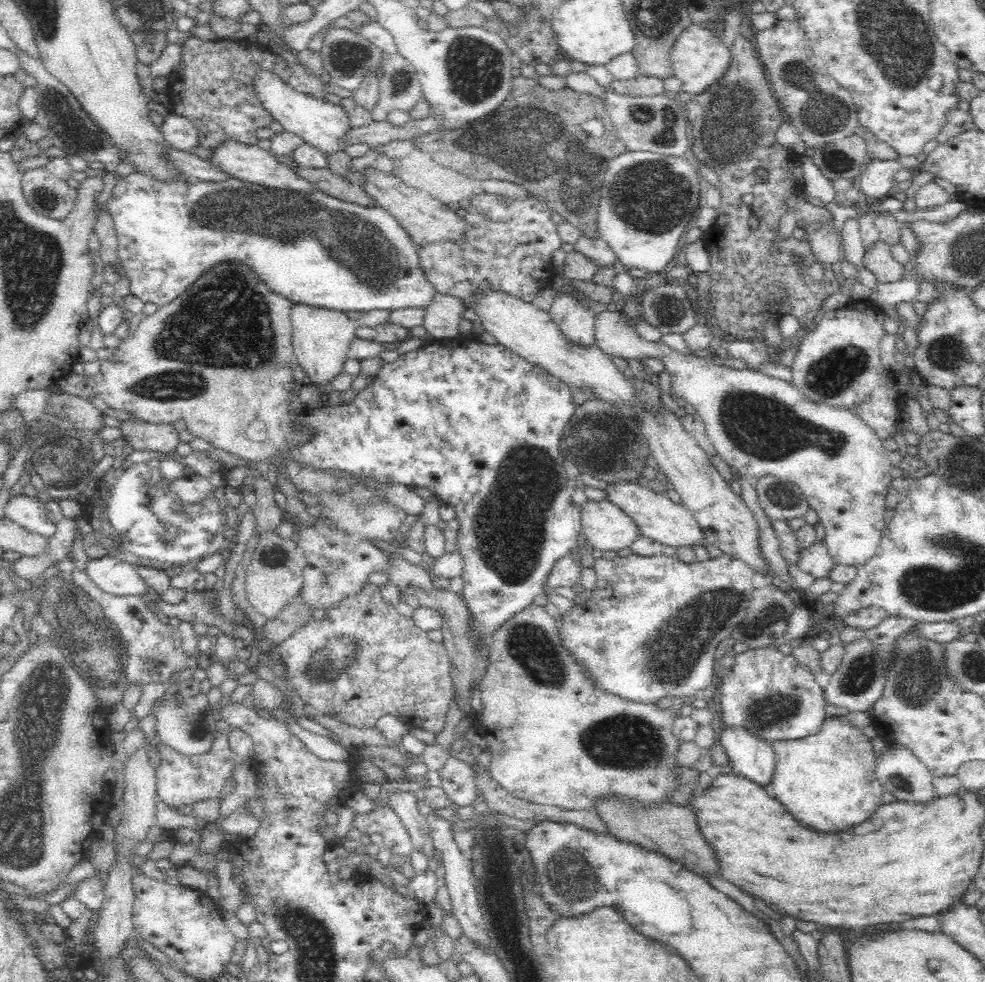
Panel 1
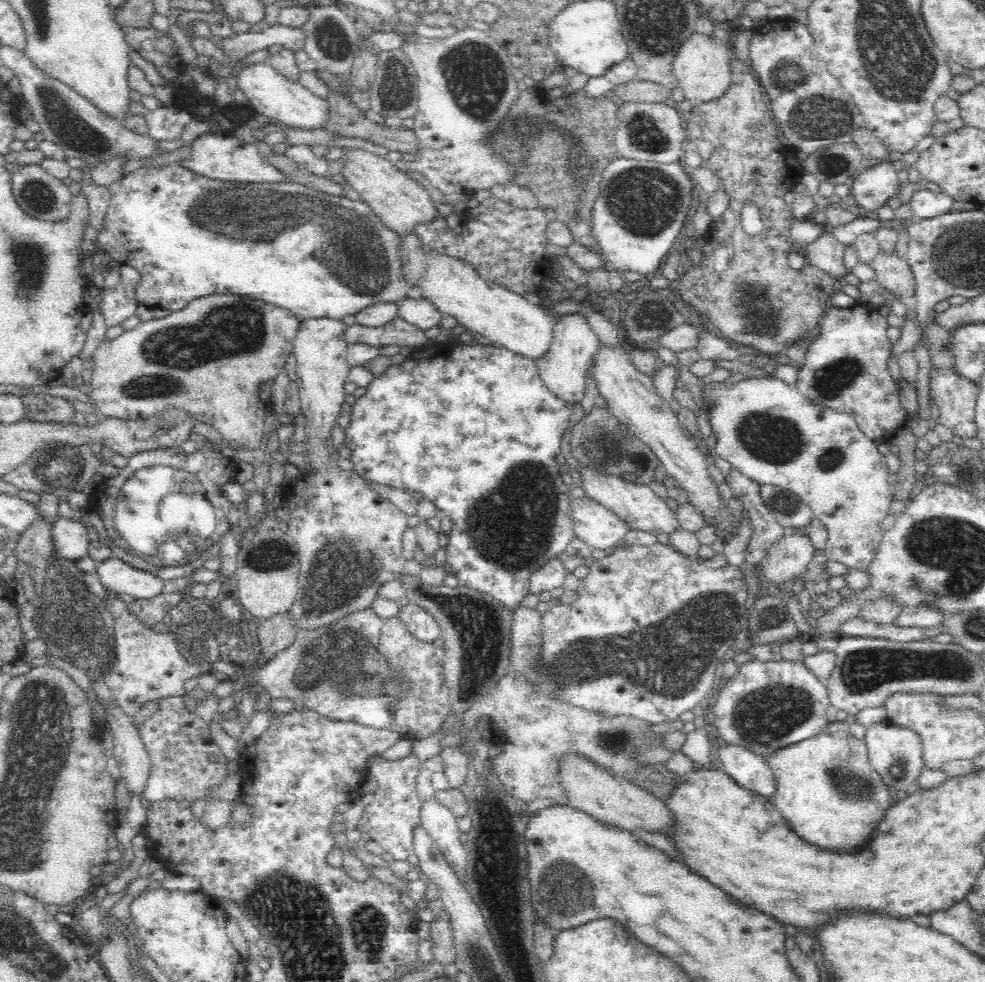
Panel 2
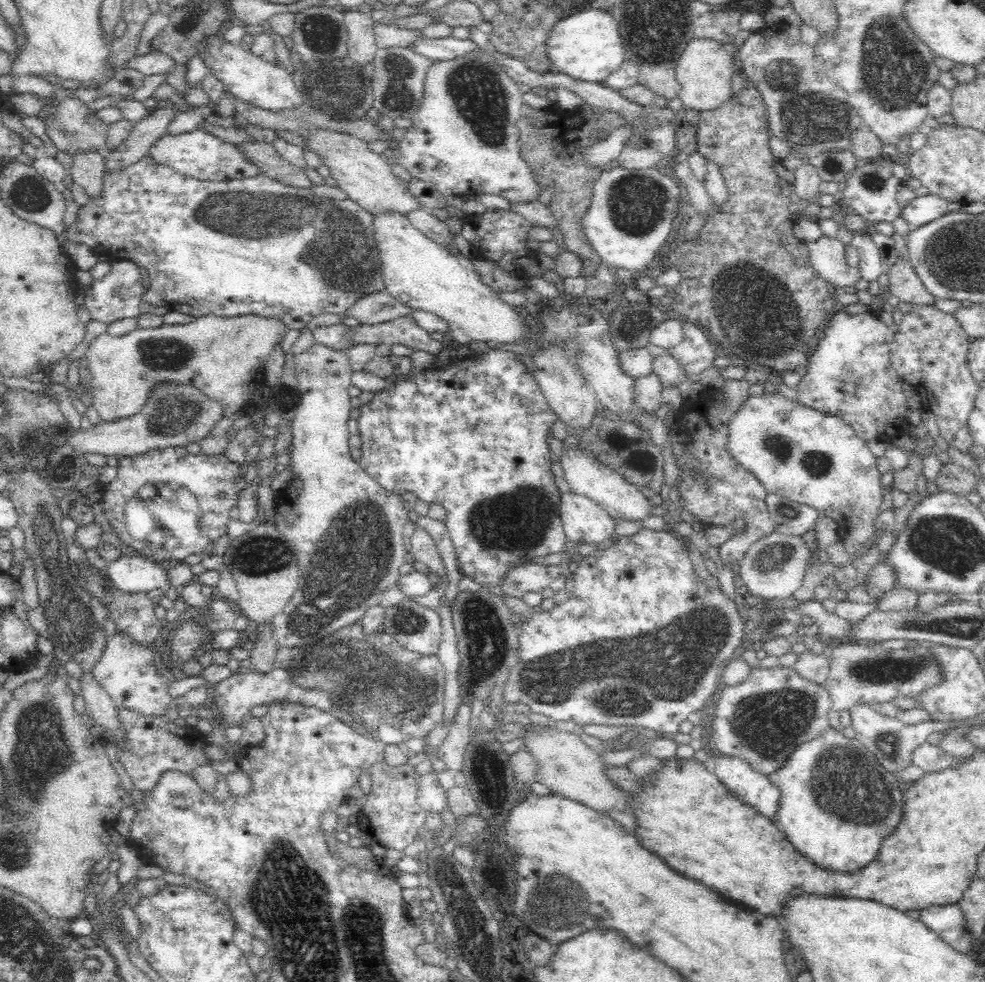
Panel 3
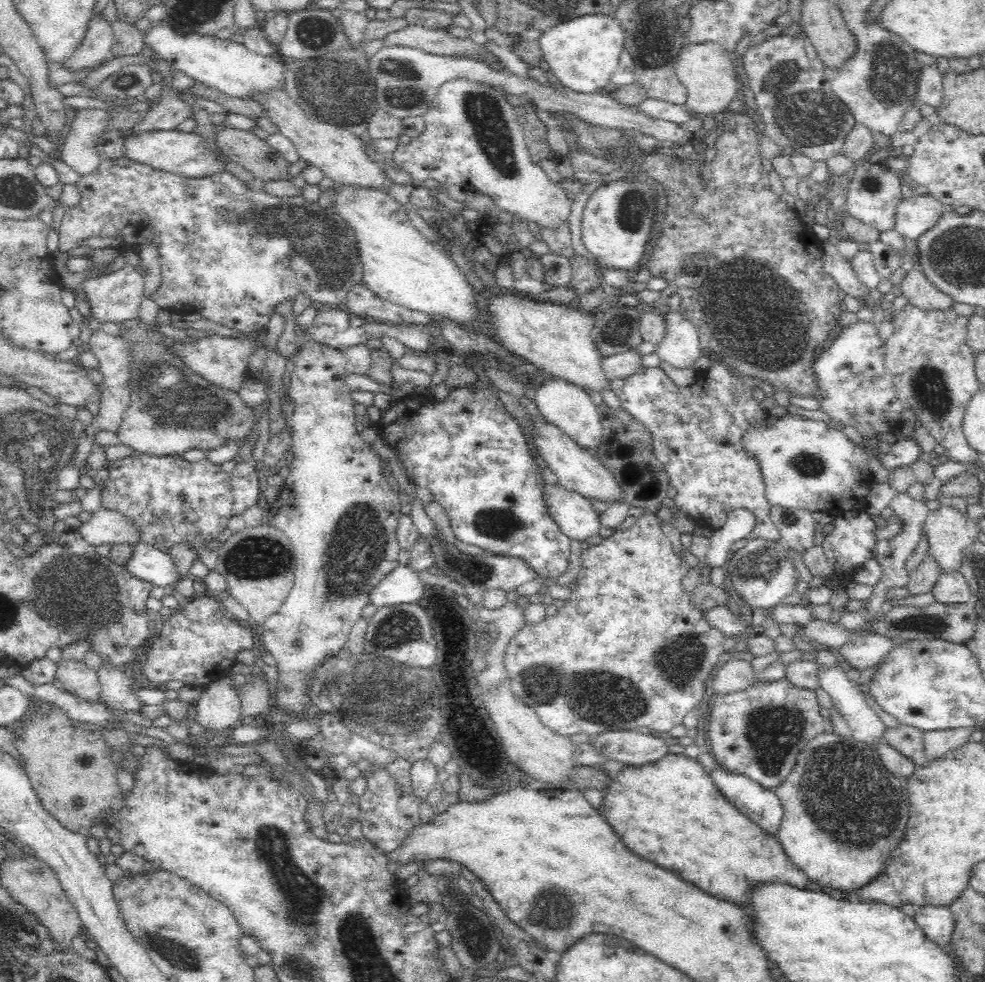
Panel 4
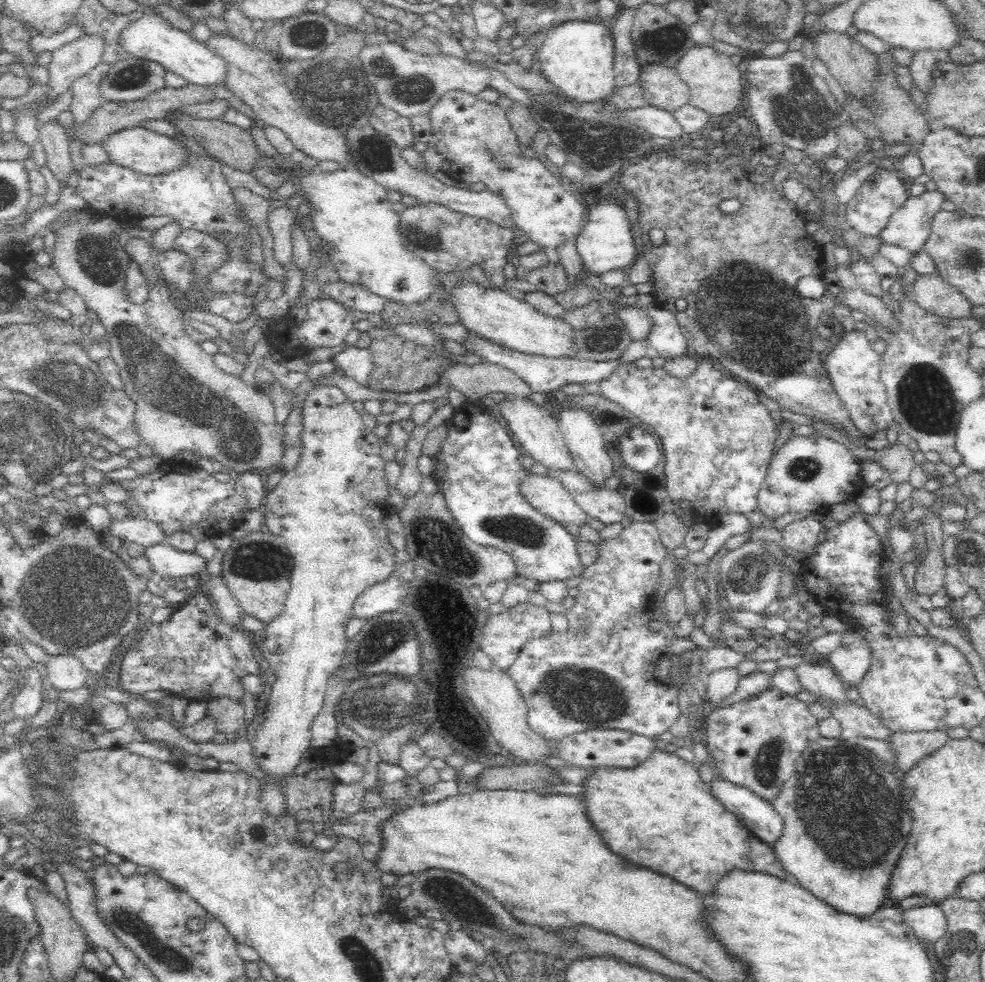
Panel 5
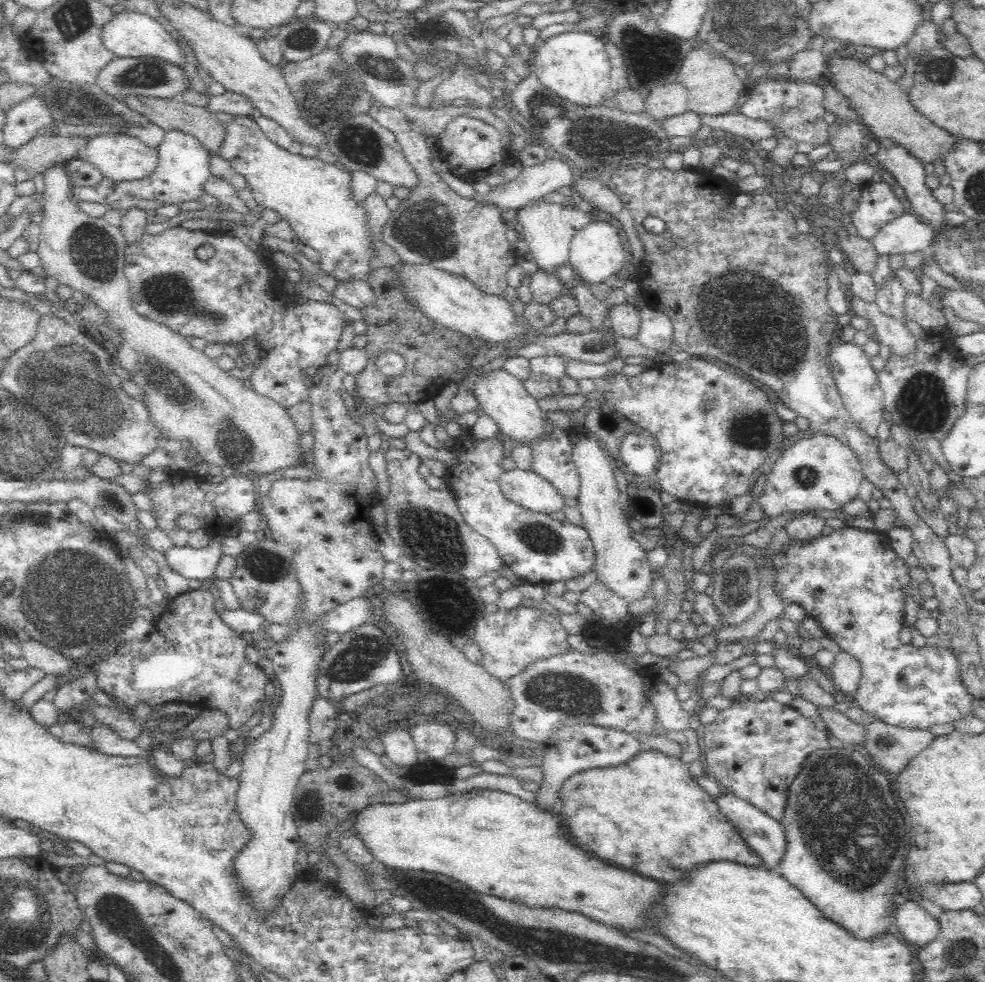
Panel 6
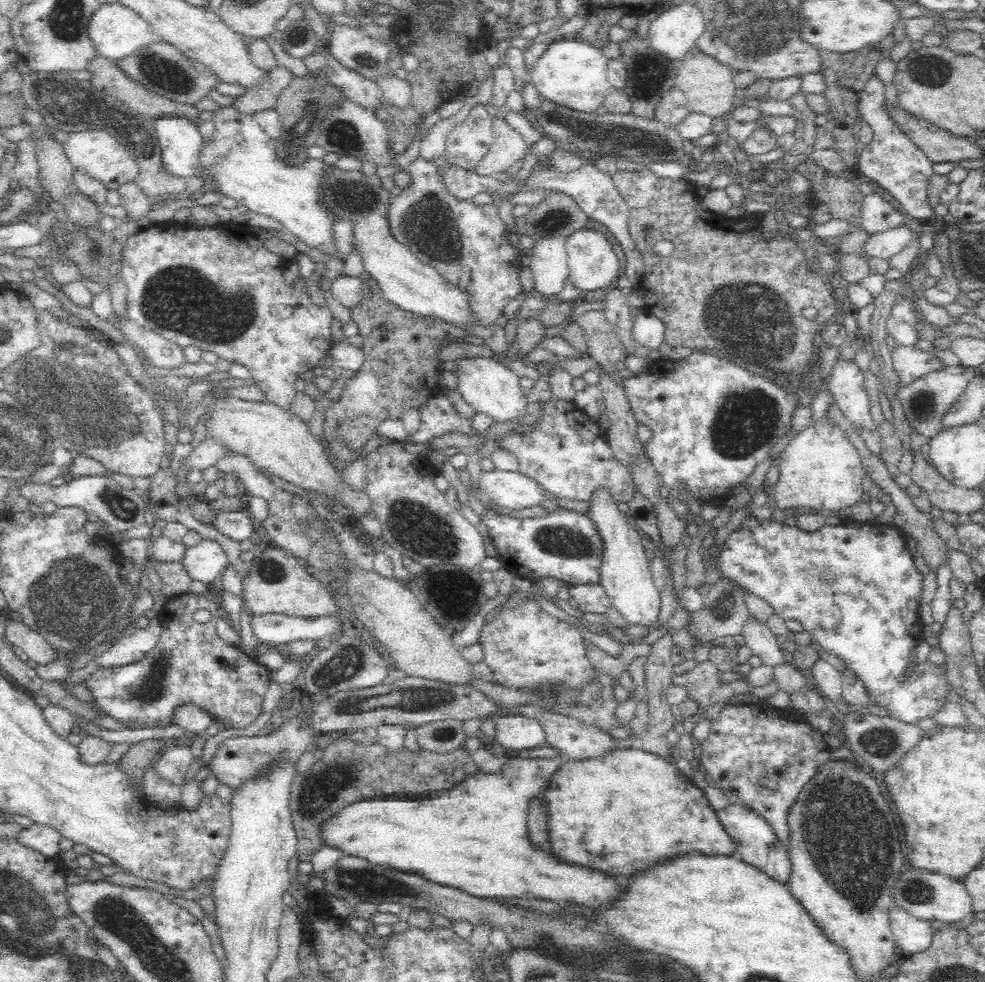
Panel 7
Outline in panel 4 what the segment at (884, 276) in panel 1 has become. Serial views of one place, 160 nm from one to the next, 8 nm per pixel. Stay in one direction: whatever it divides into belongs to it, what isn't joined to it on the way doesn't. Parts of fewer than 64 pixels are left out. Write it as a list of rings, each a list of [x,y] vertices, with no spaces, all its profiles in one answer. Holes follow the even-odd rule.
[[[918,268],[906,274],[899,288],[909,303],[927,312],[949,310],[956,304],[954,298],[939,290]]]

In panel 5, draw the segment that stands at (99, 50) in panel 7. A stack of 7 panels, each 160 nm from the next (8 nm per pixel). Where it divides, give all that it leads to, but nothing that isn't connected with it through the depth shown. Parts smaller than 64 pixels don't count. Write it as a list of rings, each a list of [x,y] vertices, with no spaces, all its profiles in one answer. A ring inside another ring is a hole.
[[[144,10],[143,15],[124,27],[117,38],[117,43],[130,57],[158,62],[168,72],[180,74],[187,83],[197,86],[219,85],[224,87],[225,66],[221,58],[214,56],[202,41],[192,38],[190,32],[181,31],[151,10]]]

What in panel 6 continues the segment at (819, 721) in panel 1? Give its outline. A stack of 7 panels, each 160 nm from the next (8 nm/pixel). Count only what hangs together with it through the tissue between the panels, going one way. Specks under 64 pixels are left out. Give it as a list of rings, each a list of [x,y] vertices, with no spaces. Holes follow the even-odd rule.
[[[738,698],[728,708],[719,710],[716,720],[701,729],[706,747],[704,775],[715,780],[723,790],[732,792],[776,822],[784,819],[788,790],[792,782],[799,778],[804,762],[813,753],[831,748],[824,731],[818,730],[810,718],[806,718],[790,705],[778,703],[773,699],[754,701]]]

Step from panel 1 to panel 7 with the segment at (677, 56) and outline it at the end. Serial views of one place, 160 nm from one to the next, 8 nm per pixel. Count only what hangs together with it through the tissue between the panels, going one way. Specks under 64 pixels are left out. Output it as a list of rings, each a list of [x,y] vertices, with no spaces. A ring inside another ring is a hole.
[[[695,46],[686,54],[686,58],[678,63],[678,72],[675,78],[675,87],[681,90],[688,101],[688,108],[691,112],[707,114],[716,118],[732,110],[734,102],[734,84],[735,71],[728,65],[718,62],[714,57],[700,52]]]

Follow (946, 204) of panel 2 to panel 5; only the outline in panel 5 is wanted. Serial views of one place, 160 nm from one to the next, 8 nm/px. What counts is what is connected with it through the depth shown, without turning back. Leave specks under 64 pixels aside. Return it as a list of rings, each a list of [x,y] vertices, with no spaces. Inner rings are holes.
[[[940,189],[924,191],[919,196],[910,195],[877,236],[881,244],[899,246],[911,255],[922,251],[931,231],[933,214],[941,209],[944,200],[946,195]]]

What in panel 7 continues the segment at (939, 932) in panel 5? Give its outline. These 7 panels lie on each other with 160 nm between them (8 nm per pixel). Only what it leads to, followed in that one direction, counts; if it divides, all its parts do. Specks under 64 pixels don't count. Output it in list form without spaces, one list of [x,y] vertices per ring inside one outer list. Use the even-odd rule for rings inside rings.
[[[897,906],[889,910],[889,927],[906,956],[928,950],[935,934],[929,922],[918,920]]]

